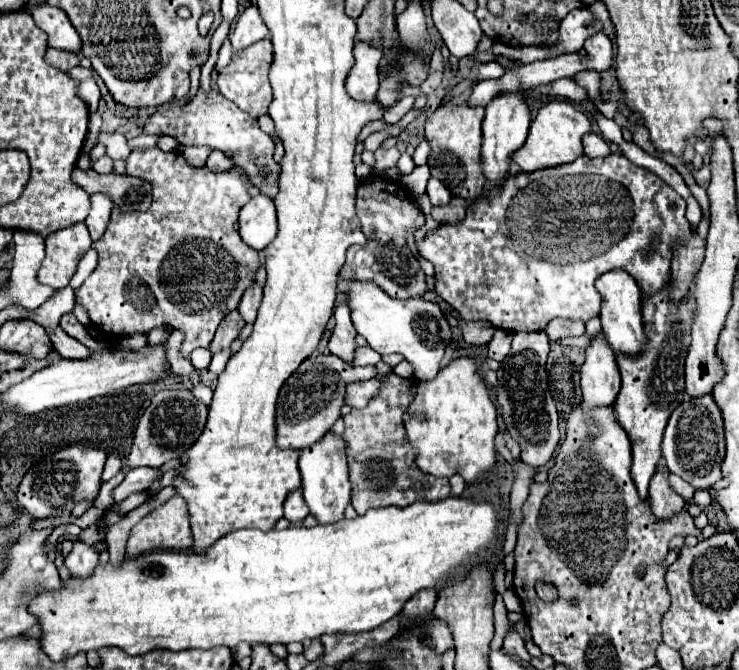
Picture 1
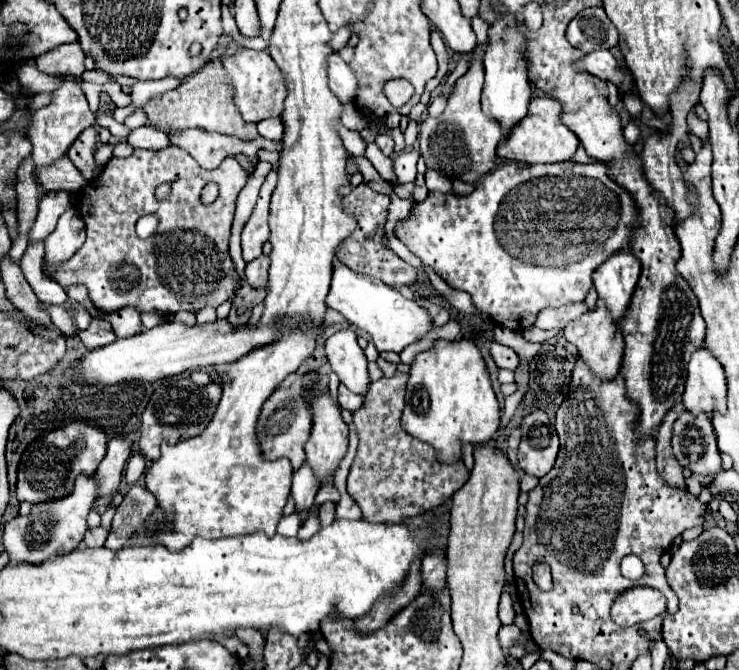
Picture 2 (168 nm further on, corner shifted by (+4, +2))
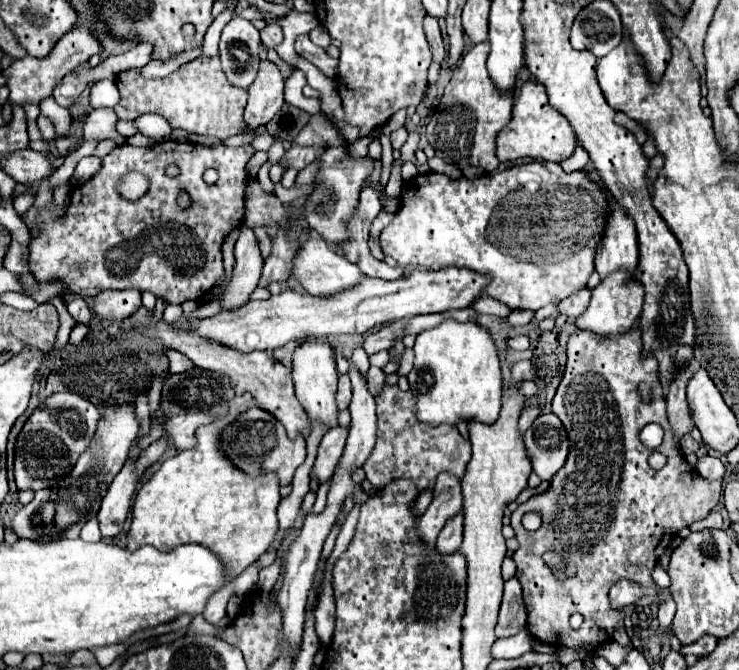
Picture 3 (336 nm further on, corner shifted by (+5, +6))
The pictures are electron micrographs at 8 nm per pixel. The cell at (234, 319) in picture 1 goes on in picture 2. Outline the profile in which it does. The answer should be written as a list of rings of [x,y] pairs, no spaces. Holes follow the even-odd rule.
[[[242,286],[238,292],[236,292],[236,296],[234,296],[234,300],[232,300],[232,308],[234,310],[238,310],[238,312],[252,312],[252,308],[256,306],[256,304],[260,304],[262,300],[264,300],[264,296],[266,296],[266,288],[262,288],[262,290],[254,290],[254,288],[250,288],[250,286]]]

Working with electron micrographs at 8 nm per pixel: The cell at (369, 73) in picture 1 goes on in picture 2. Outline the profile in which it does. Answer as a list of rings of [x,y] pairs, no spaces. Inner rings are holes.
[[[334,52],[328,60],[330,88],[342,100],[342,104],[352,104],[358,90],[358,78],[352,74],[352,68]]]

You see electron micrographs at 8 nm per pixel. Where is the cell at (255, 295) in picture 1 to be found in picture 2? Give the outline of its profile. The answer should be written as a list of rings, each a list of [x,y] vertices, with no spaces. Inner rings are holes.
[[[260,256],[246,266],[246,284],[252,288],[262,288],[268,278],[268,256]]]

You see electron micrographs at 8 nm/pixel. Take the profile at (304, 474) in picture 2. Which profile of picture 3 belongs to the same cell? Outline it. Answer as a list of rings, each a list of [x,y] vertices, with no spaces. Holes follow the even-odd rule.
[[[335,426],[323,436],[323,440],[319,444],[315,466],[311,470],[311,476],[317,476],[319,482],[325,482],[325,480],[331,478],[331,474],[333,474],[337,462],[339,462],[339,454],[343,454],[343,446],[345,446],[345,440],[347,440],[347,430],[349,428]]]

